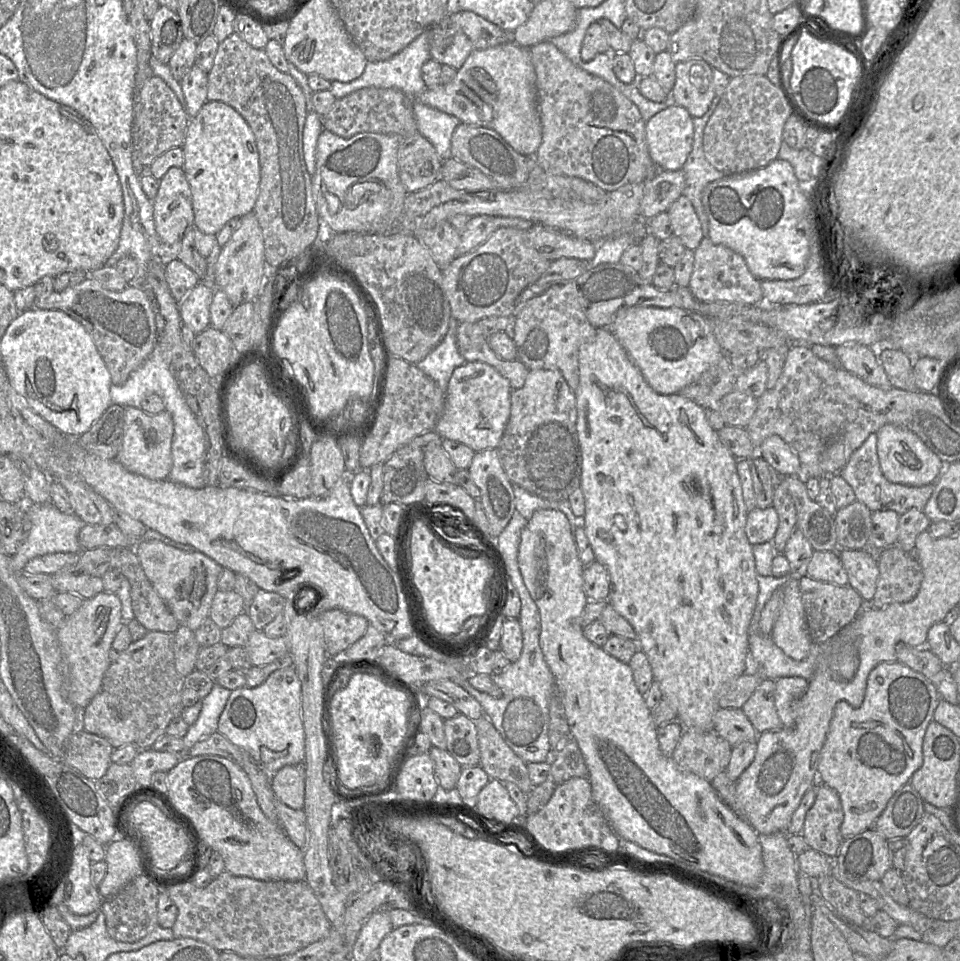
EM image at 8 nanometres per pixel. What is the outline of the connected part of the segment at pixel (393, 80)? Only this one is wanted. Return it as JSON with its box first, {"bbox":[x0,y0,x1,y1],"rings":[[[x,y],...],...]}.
{"bbox":[330,30,430,99],"rings":[[[424,30],[418,37],[410,42],[403,50],[391,58],[377,62],[367,62],[361,76],[350,82],[331,82],[330,91],[336,99],[343,98],[362,88],[394,88],[415,99],[427,86],[422,79],[422,66],[430,58],[428,30]]]}

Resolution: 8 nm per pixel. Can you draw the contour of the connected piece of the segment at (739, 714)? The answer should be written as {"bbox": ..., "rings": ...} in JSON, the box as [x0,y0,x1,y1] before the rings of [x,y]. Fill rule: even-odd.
{"bbox":[713,708,759,747],"rings":[[[719,708],[713,717],[713,731],[728,741],[732,747],[742,742],[756,742],[759,735],[741,708]]]}

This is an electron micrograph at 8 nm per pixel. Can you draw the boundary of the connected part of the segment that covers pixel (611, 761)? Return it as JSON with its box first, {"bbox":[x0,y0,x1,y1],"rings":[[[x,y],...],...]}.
{"bbox":[517,510,764,887],"rings":[[[559,510],[534,512],[522,530],[517,561],[523,582],[539,610],[539,645],[554,676],[555,689],[561,695],[569,728],[587,766],[593,800],[620,839],[668,856],[706,877],[717,875],[746,887],[755,887],[764,869],[759,834],[720,798],[709,781],[681,769],[672,756],[661,752],[657,727],[634,682],[631,667],[583,635],[581,615],[588,598],[583,589],[584,566],[579,559],[573,529],[574,524]]]}

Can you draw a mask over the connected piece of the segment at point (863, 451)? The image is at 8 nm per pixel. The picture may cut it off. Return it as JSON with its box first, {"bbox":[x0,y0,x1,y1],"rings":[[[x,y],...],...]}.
{"bbox":[839,433,934,515],"rings":[[[871,433],[864,443],[853,452],[839,475],[851,486],[856,500],[863,503],[871,512],[892,510],[902,515],[911,508],[923,511],[934,490],[934,483],[914,487],[888,481],[881,471],[876,433]]]}

